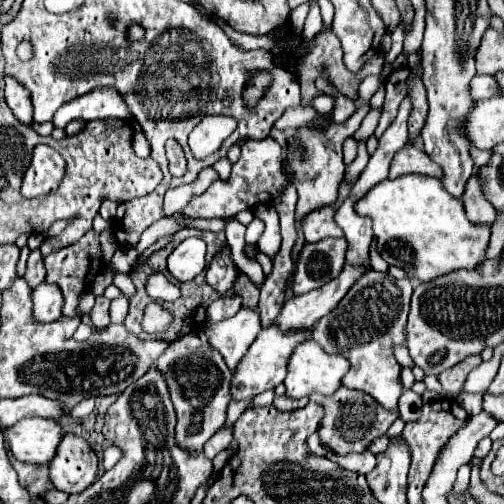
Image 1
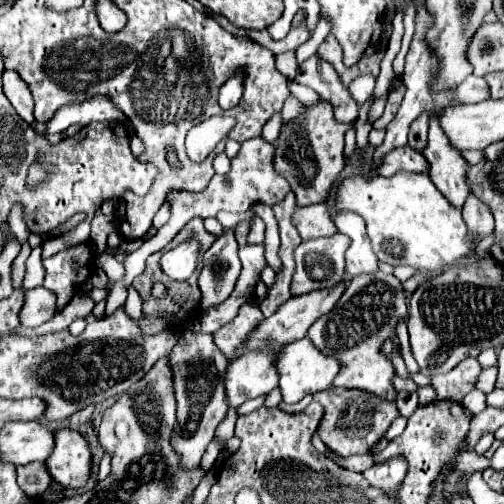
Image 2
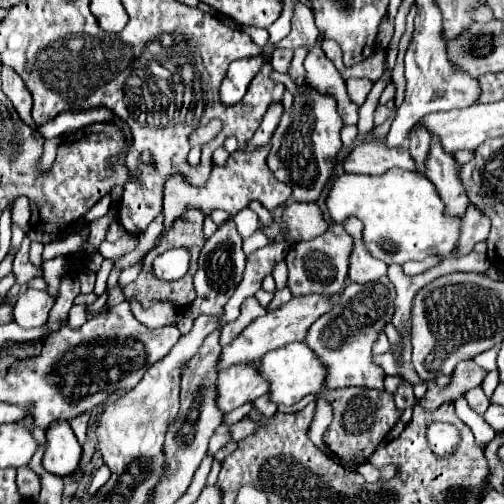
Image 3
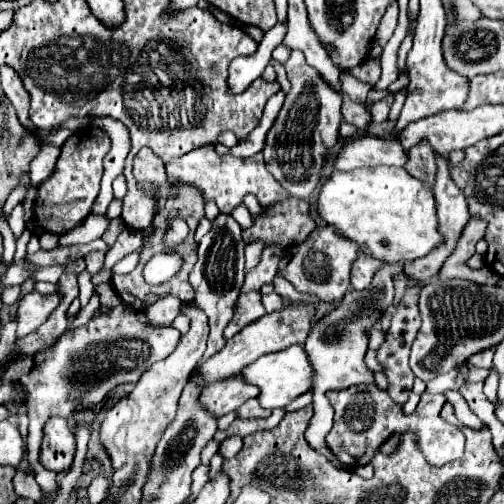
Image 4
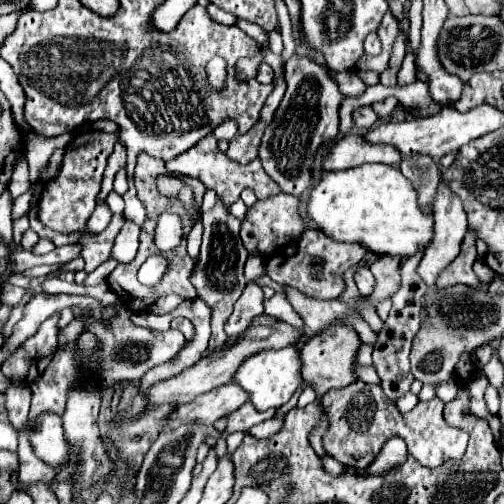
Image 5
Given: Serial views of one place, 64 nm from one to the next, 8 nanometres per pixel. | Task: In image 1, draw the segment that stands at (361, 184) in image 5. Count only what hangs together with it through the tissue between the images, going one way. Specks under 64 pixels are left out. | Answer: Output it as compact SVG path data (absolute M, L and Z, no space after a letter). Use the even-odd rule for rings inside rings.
M412 174L384 180L368 196L358 200L356 212L374 220L374 234L382 258L418 282L428 282L456 270L476 270L486 260L490 226L472 224L466 218L462 200L454 198L438 178Z

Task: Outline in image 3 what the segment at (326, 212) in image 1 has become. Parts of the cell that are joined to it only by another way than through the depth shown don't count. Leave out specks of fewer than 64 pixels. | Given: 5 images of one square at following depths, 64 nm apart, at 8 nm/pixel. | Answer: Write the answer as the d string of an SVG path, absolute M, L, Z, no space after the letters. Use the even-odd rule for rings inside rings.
M292 202L284 210L284 222L294 242L312 240L328 230L328 222L318 204L314 202Z

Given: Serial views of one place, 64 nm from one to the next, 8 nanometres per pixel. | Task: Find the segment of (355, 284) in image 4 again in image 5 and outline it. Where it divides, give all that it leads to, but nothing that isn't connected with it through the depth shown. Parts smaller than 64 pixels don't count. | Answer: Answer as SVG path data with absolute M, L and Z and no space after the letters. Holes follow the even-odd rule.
M360 266L356 270L356 274L354 274L354 282L356 282L360 294L368 296L372 292L372 288L374 288L374 276L370 272L370 266Z

